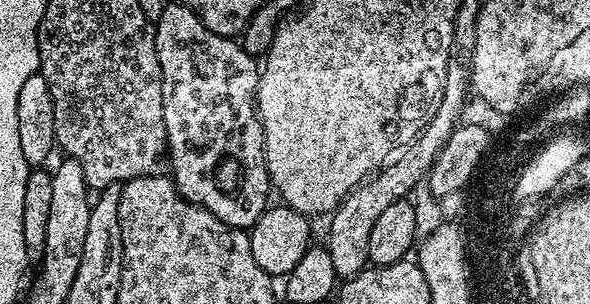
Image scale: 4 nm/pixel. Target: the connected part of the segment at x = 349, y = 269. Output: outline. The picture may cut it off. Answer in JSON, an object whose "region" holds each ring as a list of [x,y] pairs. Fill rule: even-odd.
{"region":[[[452,62],[447,68],[446,92],[442,107],[435,118],[408,147],[405,147],[390,163],[376,174],[365,179],[344,198],[329,219],[326,245],[330,252],[337,277],[342,280],[358,275],[369,265],[370,233],[374,224],[392,203],[405,199],[431,171],[432,165],[448,142],[457,124],[470,90],[470,74],[463,64]],[[409,192],[409,194],[407,194]]]}

